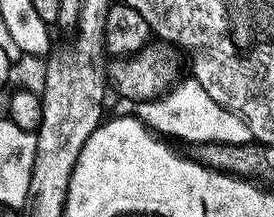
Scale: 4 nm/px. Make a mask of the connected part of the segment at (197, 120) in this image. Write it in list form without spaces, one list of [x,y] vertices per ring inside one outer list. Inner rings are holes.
[[[195,77],[187,78],[181,78],[167,94],[163,94],[159,99],[136,102],[117,98],[115,114],[117,116],[135,115],[147,125],[149,131],[157,136],[167,137],[169,140],[182,139],[186,145],[193,143],[238,145],[253,142],[250,125],[242,116],[214,101],[214,97],[210,97],[210,93],[202,89],[202,85]]]

